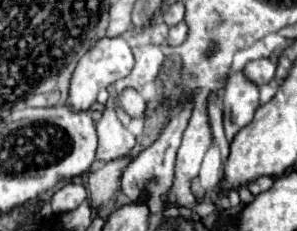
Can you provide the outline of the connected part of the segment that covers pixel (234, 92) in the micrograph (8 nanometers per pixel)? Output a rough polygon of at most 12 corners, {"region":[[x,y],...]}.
{"region":[[229,75],[225,135],[253,121],[259,107],[259,87],[243,75]]}

